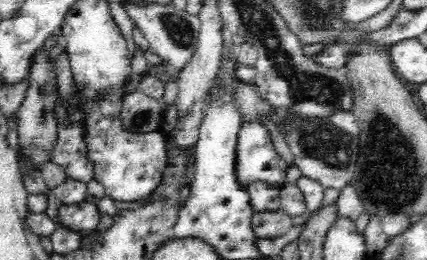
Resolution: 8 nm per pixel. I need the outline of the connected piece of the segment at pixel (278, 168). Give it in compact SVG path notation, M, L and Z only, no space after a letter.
M243 122L237 134L235 146L235 173L238 174L240 186L247 190L252 182L265 182L274 188L282 188L286 180L289 166L276 153L272 145L270 132L260 122Z

